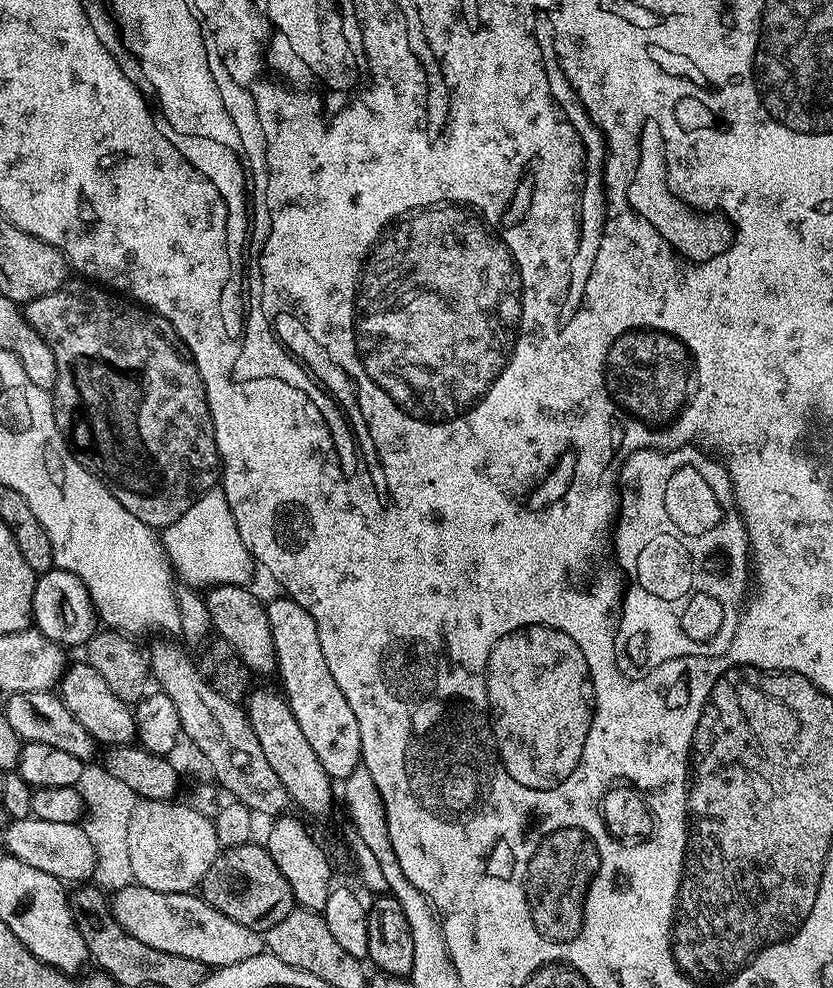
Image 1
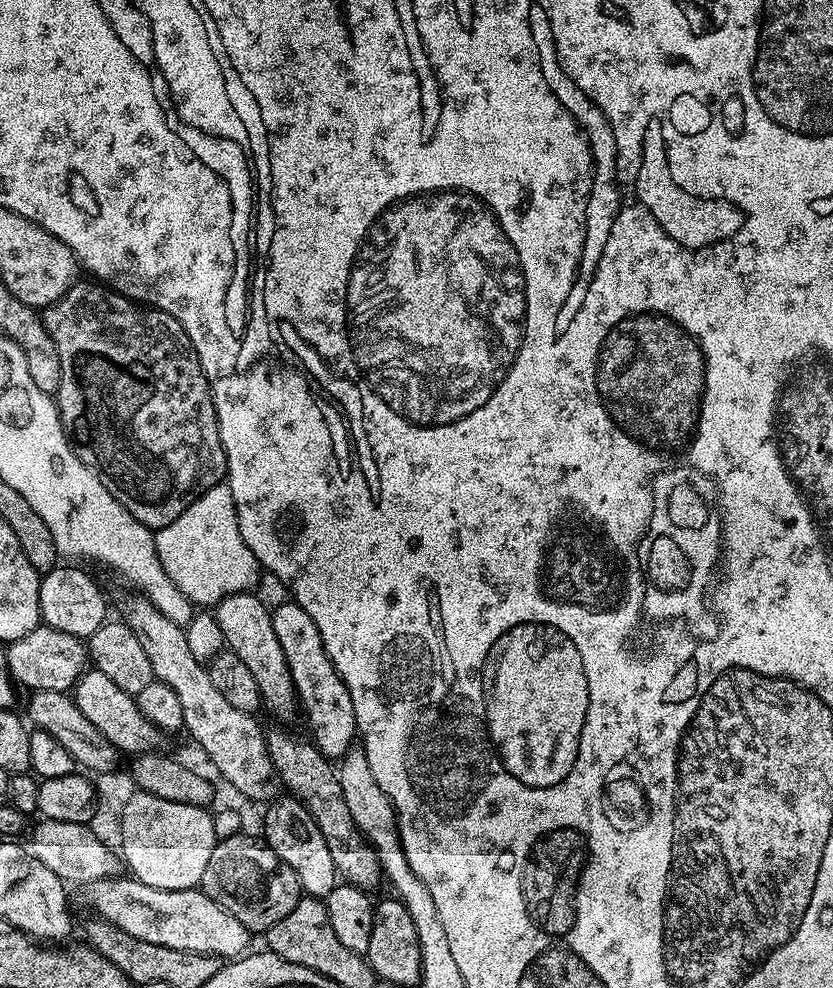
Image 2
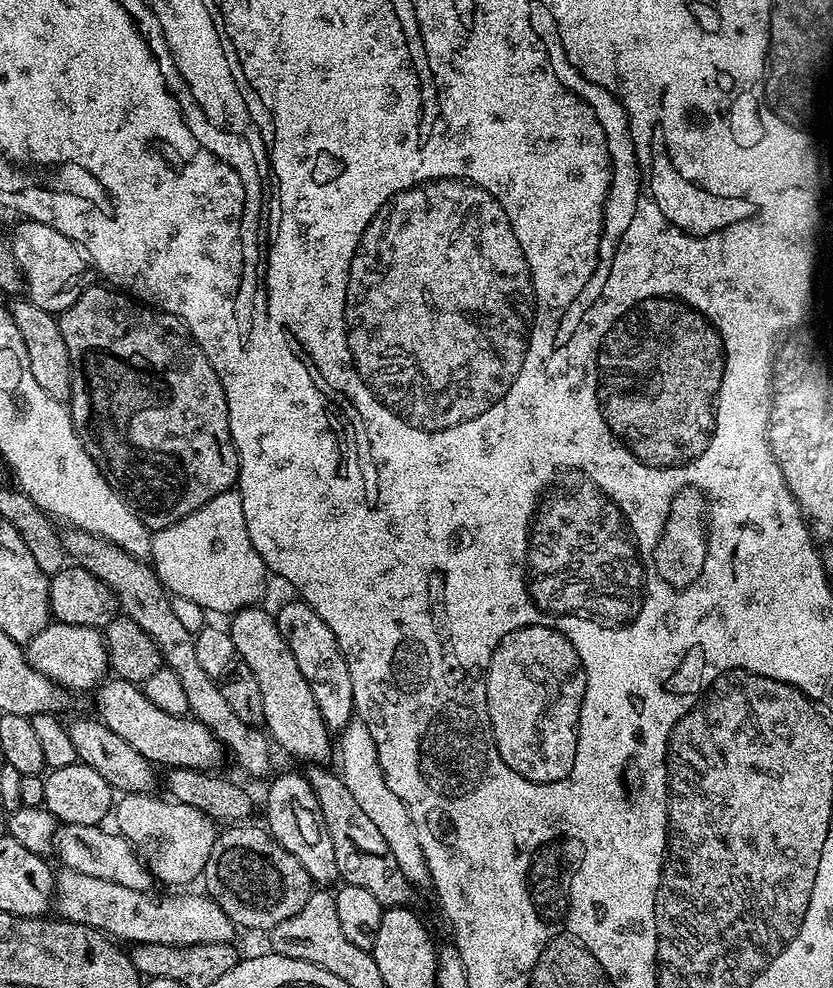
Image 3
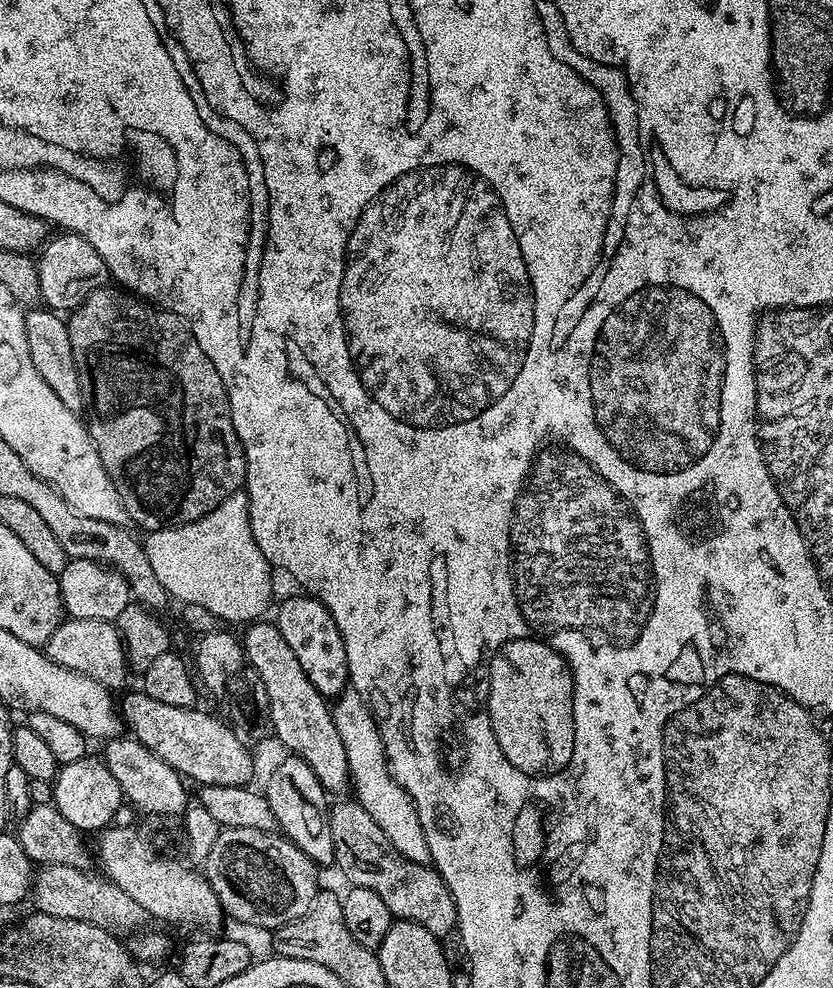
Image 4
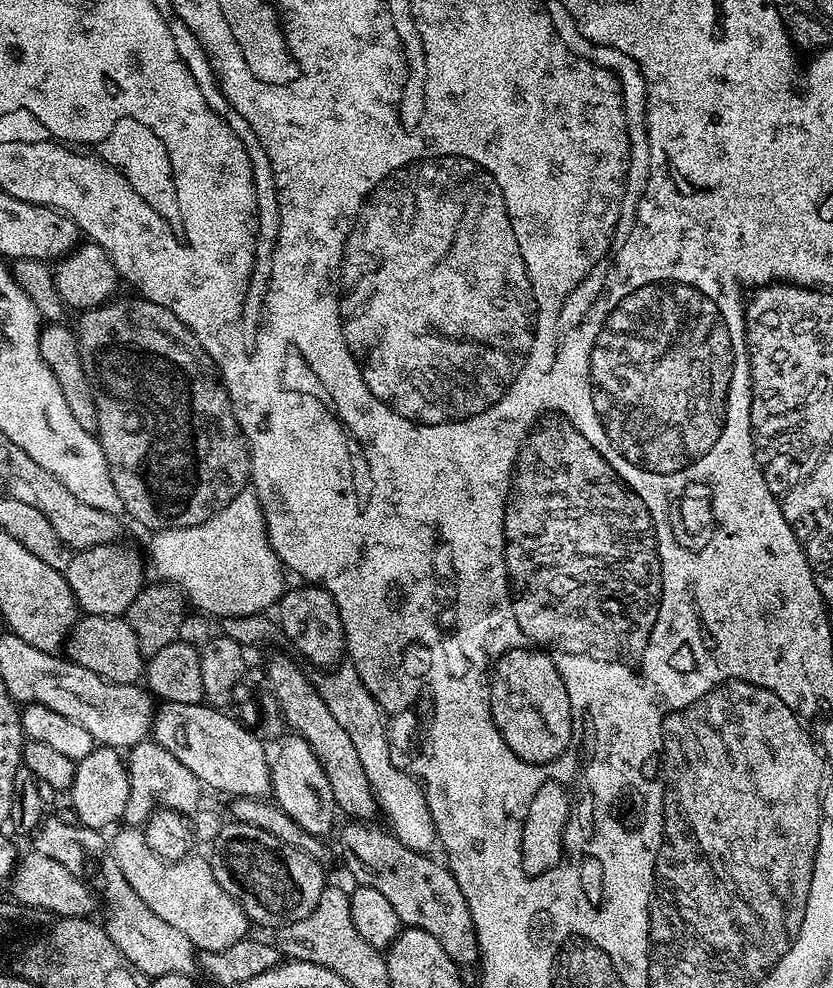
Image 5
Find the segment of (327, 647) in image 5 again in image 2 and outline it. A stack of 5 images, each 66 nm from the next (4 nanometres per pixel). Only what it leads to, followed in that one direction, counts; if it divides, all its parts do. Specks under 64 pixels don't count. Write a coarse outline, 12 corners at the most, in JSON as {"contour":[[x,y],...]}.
{"contour":[[302,606],[271,609],[310,739],[336,762],[354,702]]}

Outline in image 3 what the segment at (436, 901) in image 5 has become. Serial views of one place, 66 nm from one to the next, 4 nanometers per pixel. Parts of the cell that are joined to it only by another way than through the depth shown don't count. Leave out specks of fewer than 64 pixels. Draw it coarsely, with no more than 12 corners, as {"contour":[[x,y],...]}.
{"contour":[[326,766],[306,775],[339,879],[385,908],[407,905],[413,881],[386,838]]}

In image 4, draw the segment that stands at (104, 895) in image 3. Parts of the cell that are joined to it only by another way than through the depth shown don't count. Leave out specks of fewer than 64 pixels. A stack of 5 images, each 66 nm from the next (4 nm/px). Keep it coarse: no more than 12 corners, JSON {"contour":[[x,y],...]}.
{"contour":[[43,865],[35,911],[90,922],[121,938],[148,920],[111,880]]}

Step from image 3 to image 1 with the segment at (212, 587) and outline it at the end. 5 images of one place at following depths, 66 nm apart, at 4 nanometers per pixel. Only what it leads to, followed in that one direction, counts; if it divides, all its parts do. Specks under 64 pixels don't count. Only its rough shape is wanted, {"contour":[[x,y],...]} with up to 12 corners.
{"contour":[[219,487],[197,496],[162,543],[200,590],[248,586],[258,565]]}

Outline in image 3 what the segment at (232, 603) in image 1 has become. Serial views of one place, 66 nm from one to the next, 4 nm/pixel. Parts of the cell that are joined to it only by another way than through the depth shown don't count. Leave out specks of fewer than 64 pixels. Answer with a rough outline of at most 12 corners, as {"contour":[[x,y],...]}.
{"contour":[[264,606],[231,613],[275,747],[324,766],[334,736]]}

